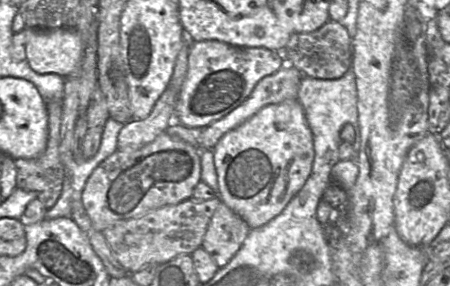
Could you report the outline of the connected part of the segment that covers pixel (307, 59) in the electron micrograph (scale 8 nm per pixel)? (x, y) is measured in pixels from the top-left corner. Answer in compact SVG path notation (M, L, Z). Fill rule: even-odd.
M328 20L315 31L292 34L282 53L285 62L302 76L316 79L338 79L351 67L351 37L345 24Z

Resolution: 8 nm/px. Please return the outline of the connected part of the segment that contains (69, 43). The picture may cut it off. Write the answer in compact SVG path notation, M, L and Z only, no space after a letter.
M25 27L25 33L27 36L26 60L33 71L38 74L57 74L63 78L79 71L84 55L84 44L75 29L39 30Z

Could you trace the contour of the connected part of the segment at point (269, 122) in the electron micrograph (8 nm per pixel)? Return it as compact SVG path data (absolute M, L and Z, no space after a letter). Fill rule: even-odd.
M291 99L278 104L266 105L250 119L227 132L212 150L214 154L214 163L218 178L218 197L223 203L225 203L229 208L237 213L248 224L250 229L263 226L284 210L287 204L304 186L306 180L311 173L314 161L313 134L309 127L305 111L298 99Z

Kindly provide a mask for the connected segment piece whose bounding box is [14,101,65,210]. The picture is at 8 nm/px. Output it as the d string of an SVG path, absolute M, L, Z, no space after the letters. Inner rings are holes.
M51 102L47 104L46 108L48 114L48 141L45 151L37 158L18 158L14 161L17 169L17 188L37 192L37 198L44 204L46 209L49 210L56 204L61 196L65 177L65 168L62 165L59 154L63 102Z

